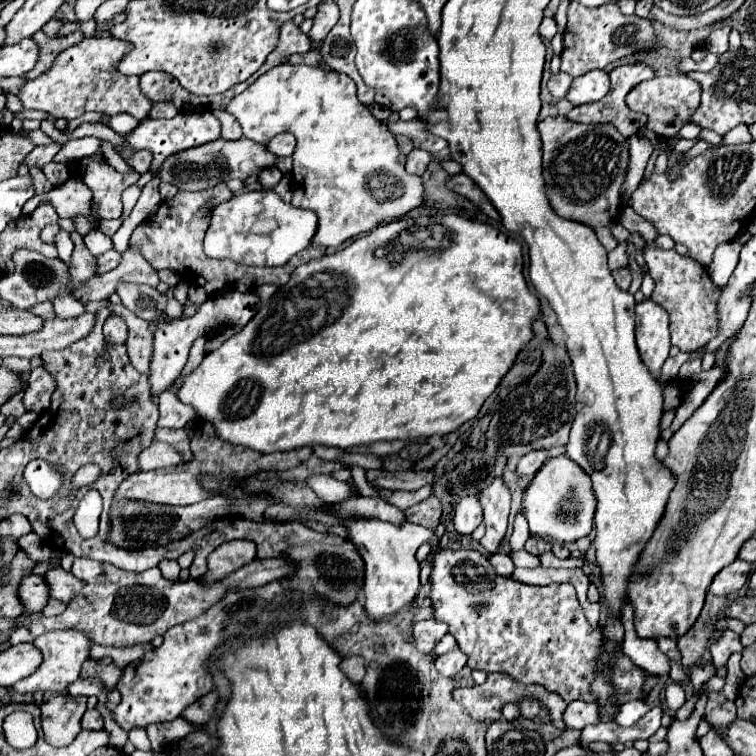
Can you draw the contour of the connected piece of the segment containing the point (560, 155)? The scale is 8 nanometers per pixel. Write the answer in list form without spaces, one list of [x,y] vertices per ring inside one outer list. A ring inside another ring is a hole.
[[[547,117],[537,125],[541,135],[543,179],[557,215],[589,223],[607,251],[617,247],[609,223],[619,217],[621,183],[629,163],[627,139],[613,125],[583,125],[567,117]]]

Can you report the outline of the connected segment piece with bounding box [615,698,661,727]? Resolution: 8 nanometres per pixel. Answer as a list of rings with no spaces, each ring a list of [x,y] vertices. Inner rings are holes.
[[[657,698],[652,704],[648,705],[643,700],[628,701],[623,704],[615,715],[615,722],[623,727],[635,724],[647,711],[653,707],[660,706],[661,700]]]

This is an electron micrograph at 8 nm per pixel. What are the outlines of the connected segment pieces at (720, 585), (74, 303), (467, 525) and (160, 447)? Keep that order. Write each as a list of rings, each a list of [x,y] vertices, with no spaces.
[[[735,559],[731,565],[723,567],[715,575],[709,591],[713,595],[733,595],[749,581],[749,575],[751,575],[751,563]]]
[[[61,291],[61,295],[53,299],[53,309],[55,309],[55,315],[61,317],[61,319],[77,317],[77,315],[85,313],[83,303],[77,301],[69,291]]]
[[[465,495],[455,509],[455,517],[453,517],[455,531],[459,535],[471,535],[481,521],[483,521],[483,511],[479,499],[475,495]]]
[[[153,441],[141,455],[139,455],[139,465],[143,471],[151,471],[157,467],[171,467],[171,465],[181,465],[183,457],[167,443]]]

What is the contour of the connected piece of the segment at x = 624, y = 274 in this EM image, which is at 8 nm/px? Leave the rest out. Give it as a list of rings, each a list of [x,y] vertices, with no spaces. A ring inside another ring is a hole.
[[[615,269],[615,271],[611,271],[611,275],[613,275],[613,279],[615,279],[619,289],[623,289],[623,291],[629,289],[629,285],[631,285],[631,273],[627,269]]]

